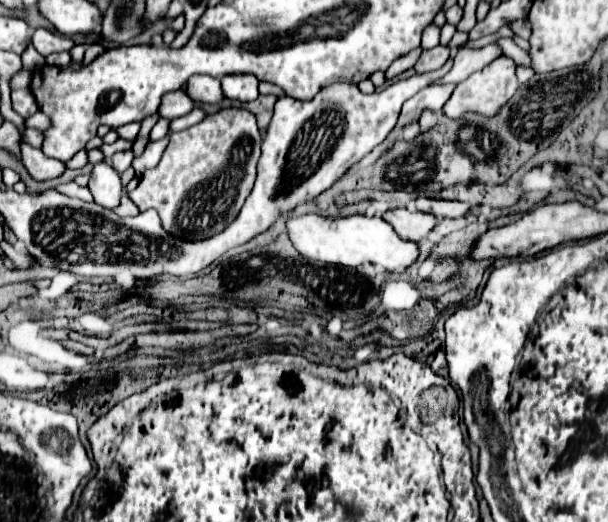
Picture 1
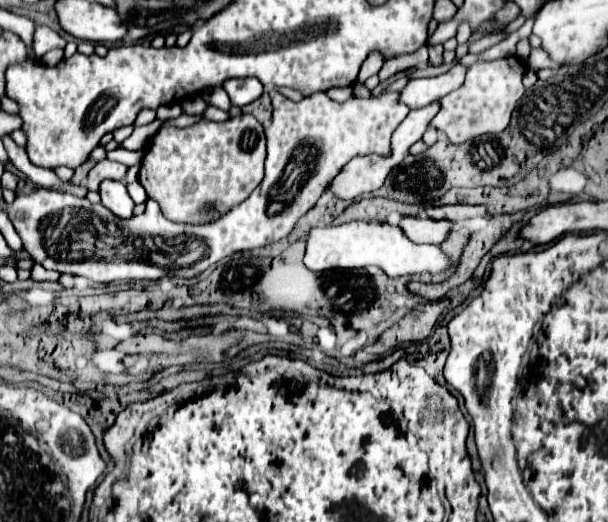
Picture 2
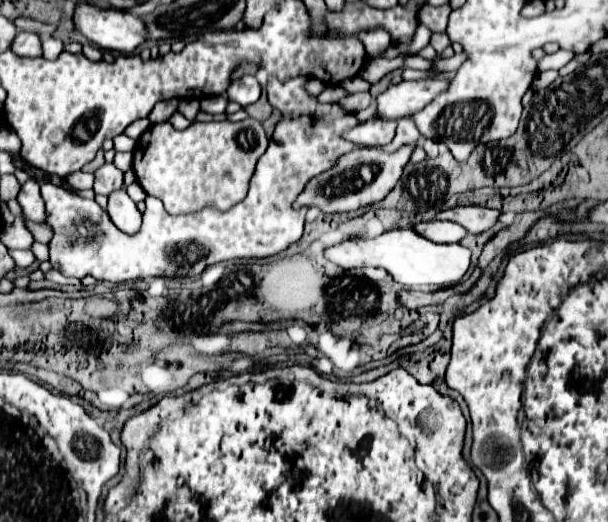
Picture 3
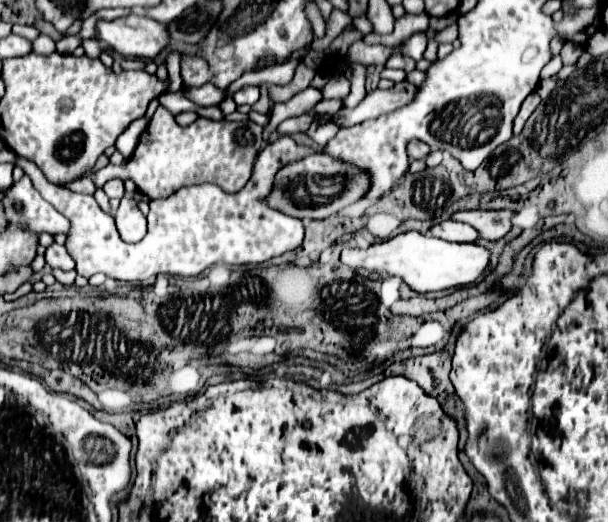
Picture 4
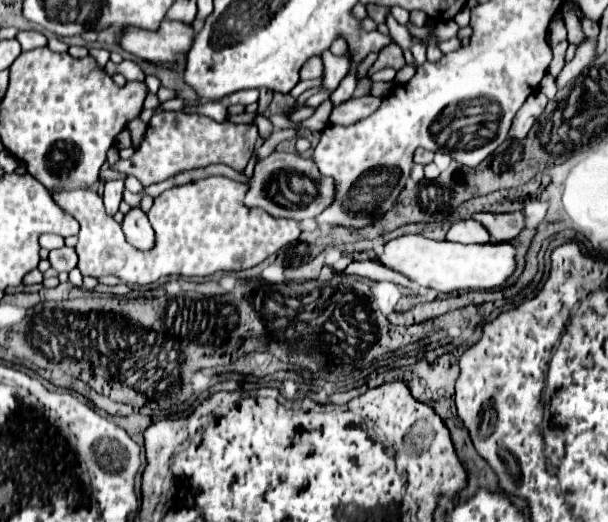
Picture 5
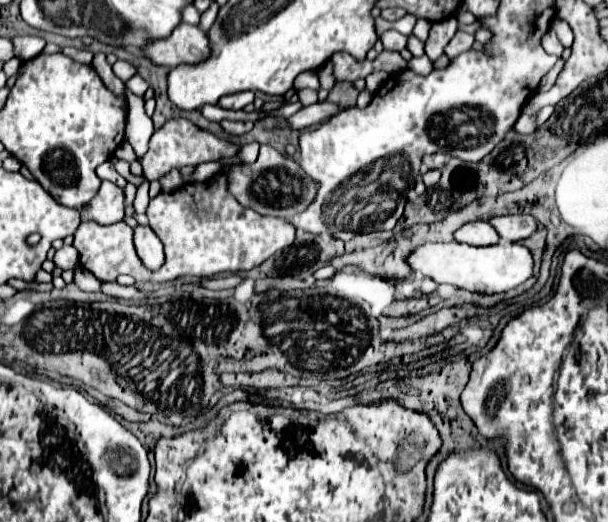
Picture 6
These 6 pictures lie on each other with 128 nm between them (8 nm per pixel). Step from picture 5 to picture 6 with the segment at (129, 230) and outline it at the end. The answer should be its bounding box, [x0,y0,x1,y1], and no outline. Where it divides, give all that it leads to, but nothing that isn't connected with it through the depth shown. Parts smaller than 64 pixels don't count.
[134,226,164,270]

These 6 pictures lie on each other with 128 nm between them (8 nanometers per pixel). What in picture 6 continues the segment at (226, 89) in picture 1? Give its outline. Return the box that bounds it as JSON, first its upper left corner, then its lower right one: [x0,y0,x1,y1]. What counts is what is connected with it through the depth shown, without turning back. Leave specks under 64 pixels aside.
[218,92,254,110]

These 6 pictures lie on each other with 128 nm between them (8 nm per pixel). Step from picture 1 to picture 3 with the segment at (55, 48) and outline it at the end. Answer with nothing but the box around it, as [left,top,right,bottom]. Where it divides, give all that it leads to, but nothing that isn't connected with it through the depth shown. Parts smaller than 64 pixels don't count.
[12,32,42,58]

